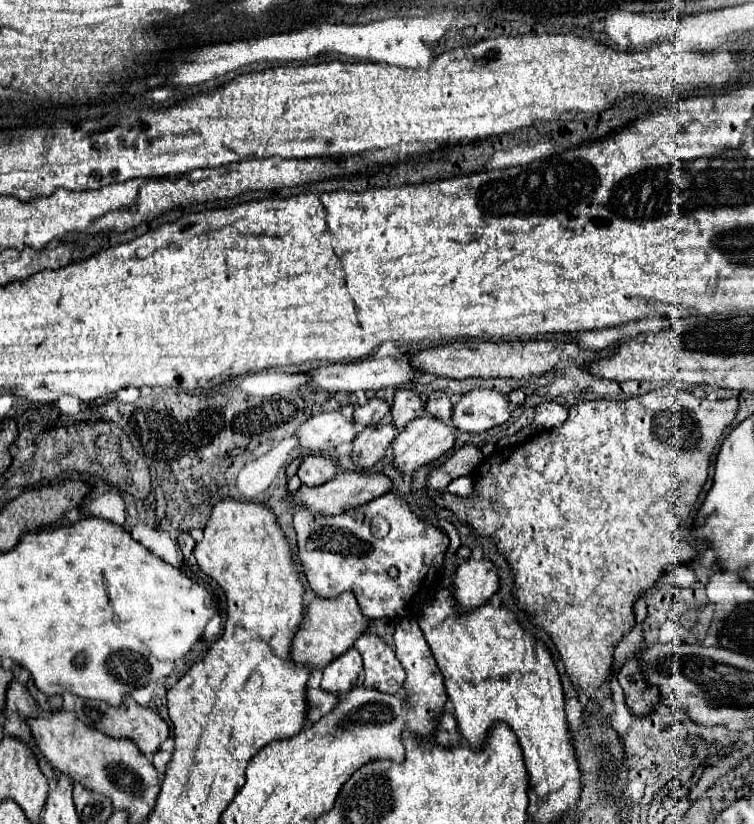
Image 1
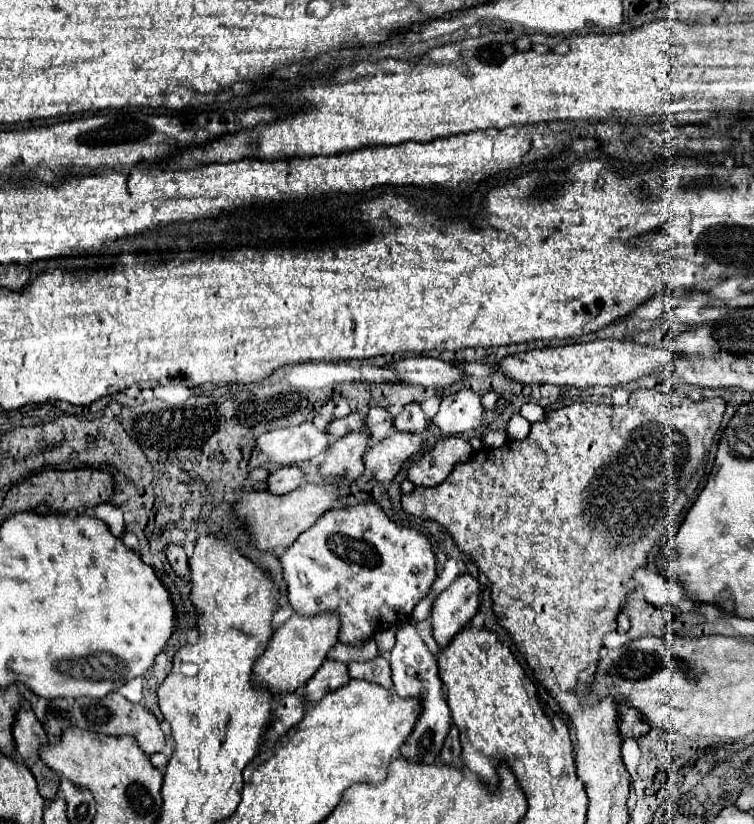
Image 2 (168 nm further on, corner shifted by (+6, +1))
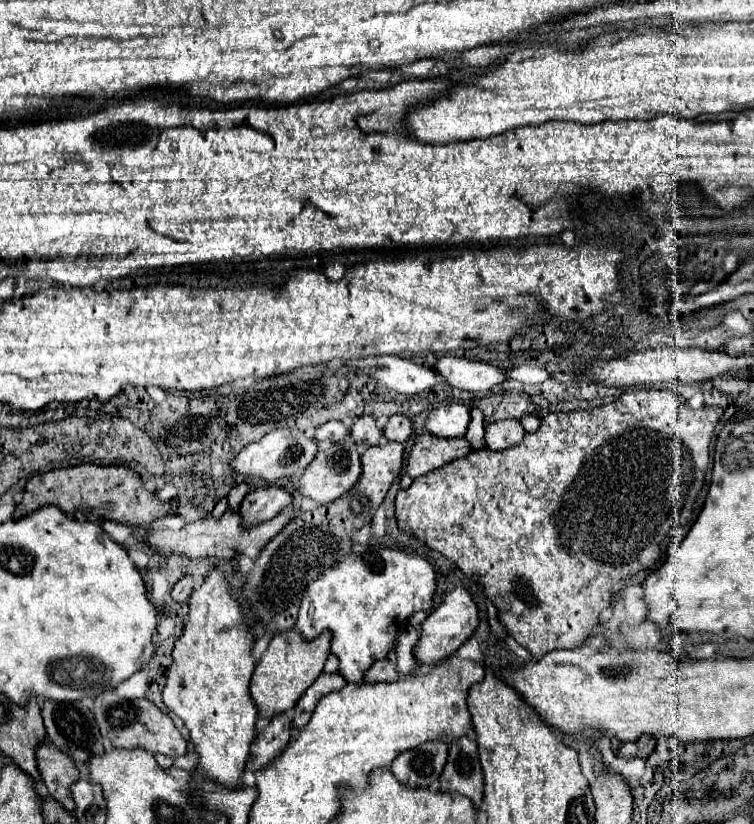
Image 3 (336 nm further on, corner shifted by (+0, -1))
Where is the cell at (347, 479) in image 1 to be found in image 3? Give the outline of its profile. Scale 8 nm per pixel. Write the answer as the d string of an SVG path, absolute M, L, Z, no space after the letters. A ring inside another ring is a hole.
M227 509L223 513L221 519L215 519L215 517L207 517L207 519L201 519L201 521L195 521L195 523L187 523L183 529L179 531L169 531L169 529L163 529L163 531L149 531L147 535L147 541L149 545L161 553L161 555L171 555L171 553L181 553L181 555L187 555L191 559L197 559L197 557L227 557L227 559L233 559L235 555L247 555L251 559L257 559L259 557L259 551L263 551L263 547L297 515L297 511L291 511L291 515L287 513L279 513L275 515L271 521L265 521L265 523L259 523L259 525L251 525L251 527L245 527L239 511L233 511L233 509Z

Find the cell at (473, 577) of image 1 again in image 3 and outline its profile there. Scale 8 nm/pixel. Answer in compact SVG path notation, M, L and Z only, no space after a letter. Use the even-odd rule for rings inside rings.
M455 587L453 591L449 591L441 605L429 613L429 617L423 621L421 625L421 639L419 645L415 647L415 657L419 659L419 663L423 665L435 665L441 663L443 659L451 657L477 629L479 625L479 609L469 593L467 587Z

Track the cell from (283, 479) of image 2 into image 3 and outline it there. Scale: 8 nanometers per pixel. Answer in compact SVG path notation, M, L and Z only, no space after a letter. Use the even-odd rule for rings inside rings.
M261 487L245 495L241 515L249 525L257 525L273 519L281 509L293 503L293 495L287 487Z

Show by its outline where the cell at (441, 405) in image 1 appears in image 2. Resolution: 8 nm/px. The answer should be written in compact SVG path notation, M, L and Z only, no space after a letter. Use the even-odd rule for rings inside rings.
M409 403L403 407L403 411L393 419L395 431L407 431L407 433L423 433L427 429L429 419L423 415L419 403Z

